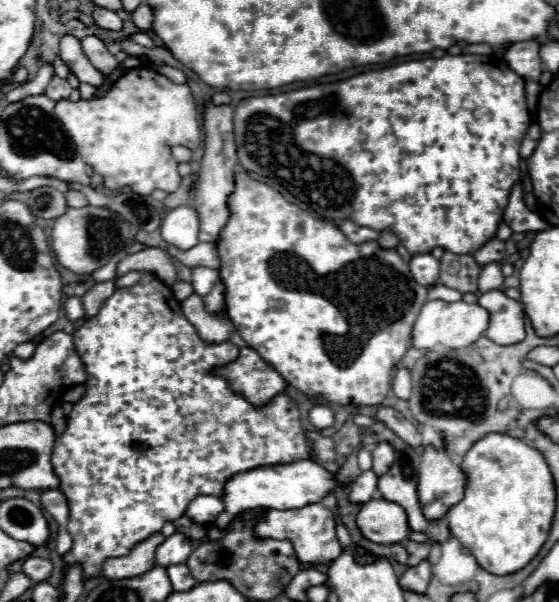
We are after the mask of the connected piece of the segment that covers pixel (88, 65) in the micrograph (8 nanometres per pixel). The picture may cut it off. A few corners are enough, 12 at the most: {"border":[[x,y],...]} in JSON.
{"border":[[62,36],[60,56],[80,82],[104,86],[108,74],[92,66],[80,40]]}

